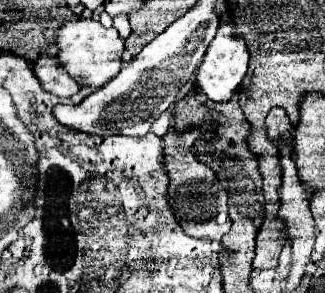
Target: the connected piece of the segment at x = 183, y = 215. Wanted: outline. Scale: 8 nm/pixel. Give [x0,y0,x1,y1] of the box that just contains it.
[162,121,232,241]

